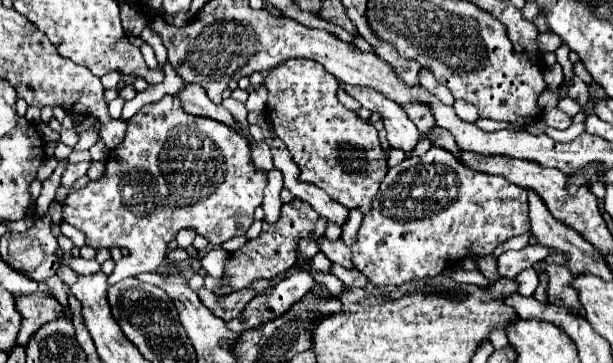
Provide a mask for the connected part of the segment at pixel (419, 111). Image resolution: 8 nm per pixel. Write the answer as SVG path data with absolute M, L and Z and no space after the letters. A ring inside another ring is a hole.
M413 103L413 105L409 105L404 109L409 118L417 123L419 137L421 139L429 139L433 143L433 139L431 139L431 127L435 127L435 119L429 107L422 103Z

